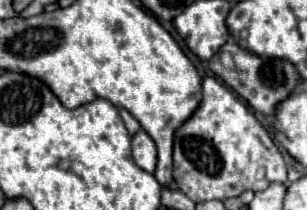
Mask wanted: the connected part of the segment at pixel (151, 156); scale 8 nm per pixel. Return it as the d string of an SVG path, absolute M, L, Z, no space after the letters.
M143 129L133 135L133 159L143 171L147 171L147 173L155 171L157 149L155 149L153 139Z

